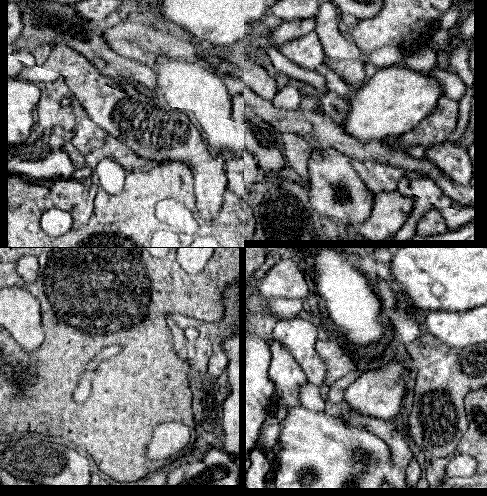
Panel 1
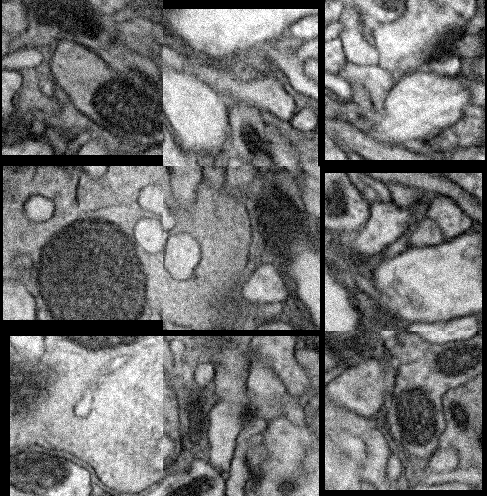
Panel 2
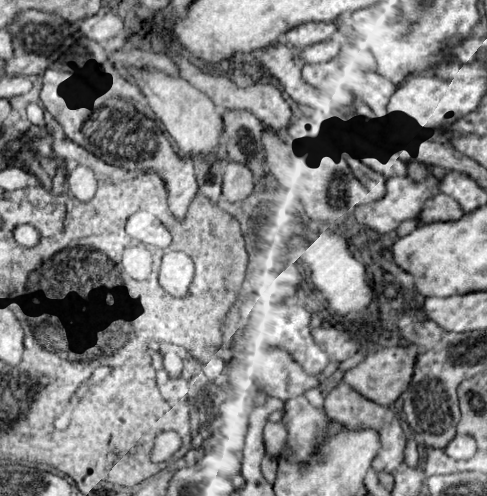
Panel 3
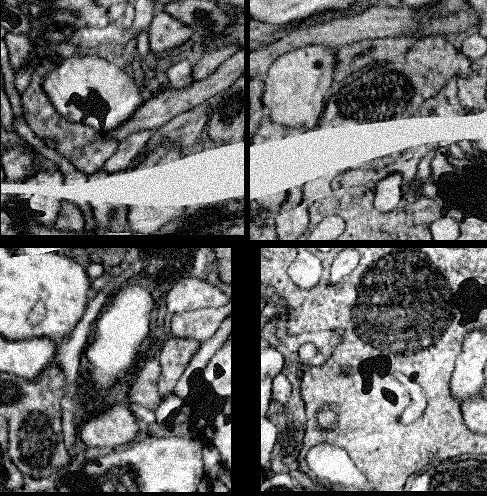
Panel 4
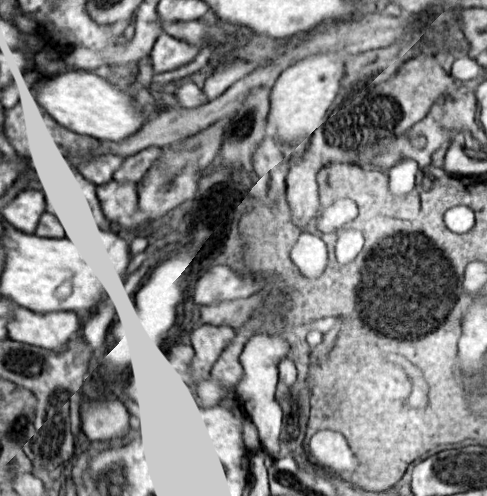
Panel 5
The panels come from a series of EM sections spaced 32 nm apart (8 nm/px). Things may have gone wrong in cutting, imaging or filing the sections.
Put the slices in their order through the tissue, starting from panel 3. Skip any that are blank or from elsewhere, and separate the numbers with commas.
3, 2, 1, 5, 4

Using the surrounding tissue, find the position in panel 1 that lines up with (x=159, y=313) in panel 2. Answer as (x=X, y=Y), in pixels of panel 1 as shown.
(x=164, y=317)

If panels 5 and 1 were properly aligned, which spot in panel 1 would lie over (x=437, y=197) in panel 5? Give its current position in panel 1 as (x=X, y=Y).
(x=77, y=200)

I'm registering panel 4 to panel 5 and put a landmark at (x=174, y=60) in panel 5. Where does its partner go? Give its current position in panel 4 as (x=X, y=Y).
(x=170, y=38)

